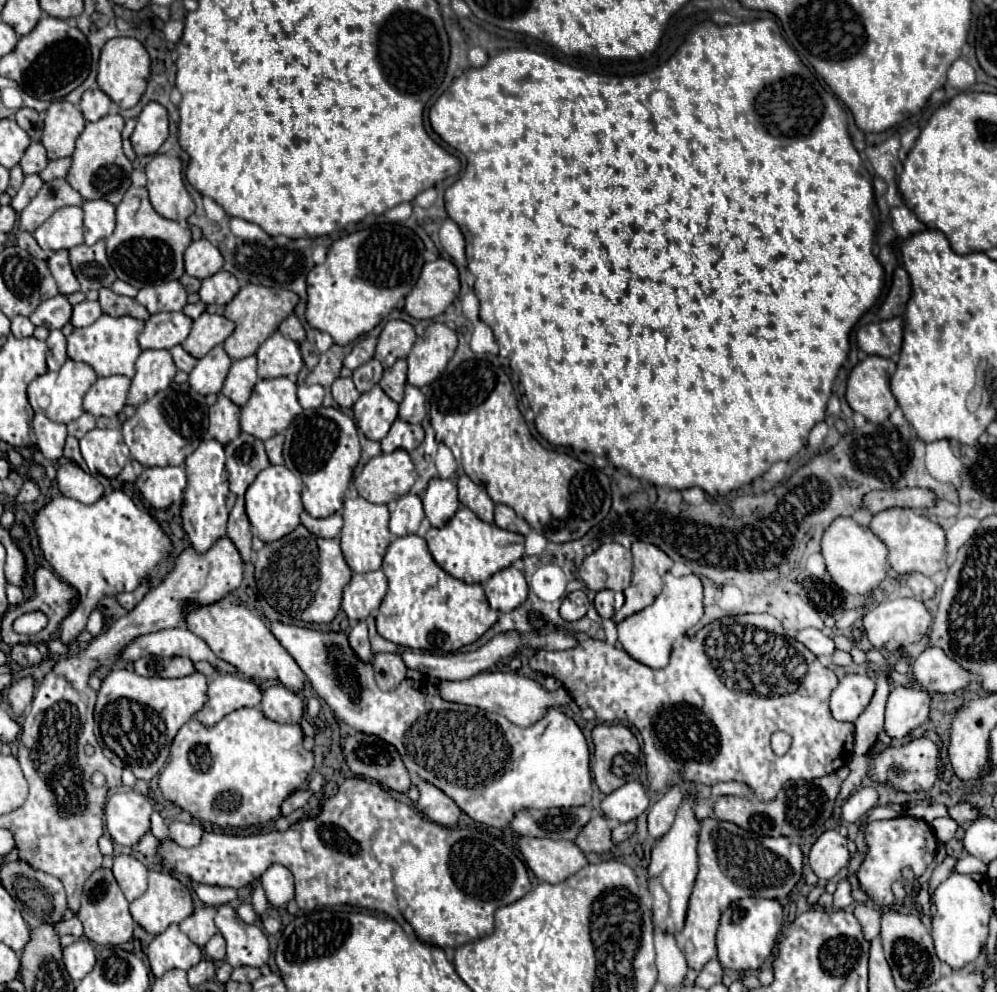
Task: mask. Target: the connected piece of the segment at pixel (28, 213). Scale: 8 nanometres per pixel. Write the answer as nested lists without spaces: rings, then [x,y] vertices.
[[[53,179],[49,183],[43,183],[35,199],[19,213],[19,231],[33,233],[57,209],[81,203],[81,195],[77,195],[77,191],[73,191],[73,187],[69,187],[65,179]]]

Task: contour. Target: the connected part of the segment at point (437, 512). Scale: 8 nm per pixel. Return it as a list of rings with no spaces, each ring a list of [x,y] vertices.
[[[431,479],[423,493],[423,509],[433,527],[443,527],[459,509],[457,485],[449,479]]]

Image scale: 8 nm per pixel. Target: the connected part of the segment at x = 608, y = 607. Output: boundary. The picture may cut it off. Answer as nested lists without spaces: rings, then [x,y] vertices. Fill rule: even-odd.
[[[599,591],[595,597],[595,609],[603,619],[611,619],[615,615],[615,593],[613,591]]]

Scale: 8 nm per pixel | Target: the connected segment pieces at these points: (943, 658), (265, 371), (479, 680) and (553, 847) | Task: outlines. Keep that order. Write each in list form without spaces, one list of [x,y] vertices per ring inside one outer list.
[[[927,647],[913,663],[913,679],[931,693],[955,693],[969,687],[973,673],[947,657],[941,647]]]
[[[279,331],[273,333],[257,351],[257,375],[263,379],[275,379],[275,377],[291,377],[301,371],[303,357],[299,351],[299,345],[291,341],[289,337],[283,337]]]
[[[483,671],[479,675],[463,679],[463,681],[439,681],[437,683],[437,693],[445,701],[475,705],[475,707],[481,707],[485,711],[497,711],[519,727],[533,725],[535,721],[539,721],[545,715],[545,711],[549,707],[559,707],[559,705],[565,705],[565,703],[571,701],[565,687],[559,687],[557,691],[551,693],[545,687],[541,687],[537,681],[533,681],[529,677],[523,677],[519,673],[513,673],[513,671],[509,671],[509,673]]]
[[[521,835],[517,837],[517,845],[521,855],[525,857],[527,867],[535,873],[537,879],[547,883],[561,883],[587,863],[583,851],[569,841]]]

